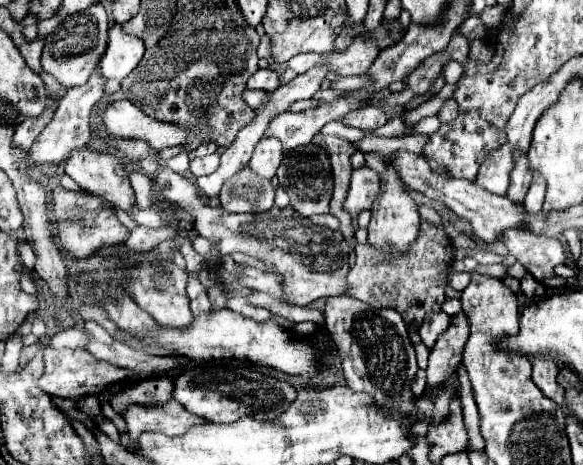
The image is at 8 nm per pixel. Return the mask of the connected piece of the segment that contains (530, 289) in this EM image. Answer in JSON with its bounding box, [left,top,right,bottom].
[521,273,545,297]

